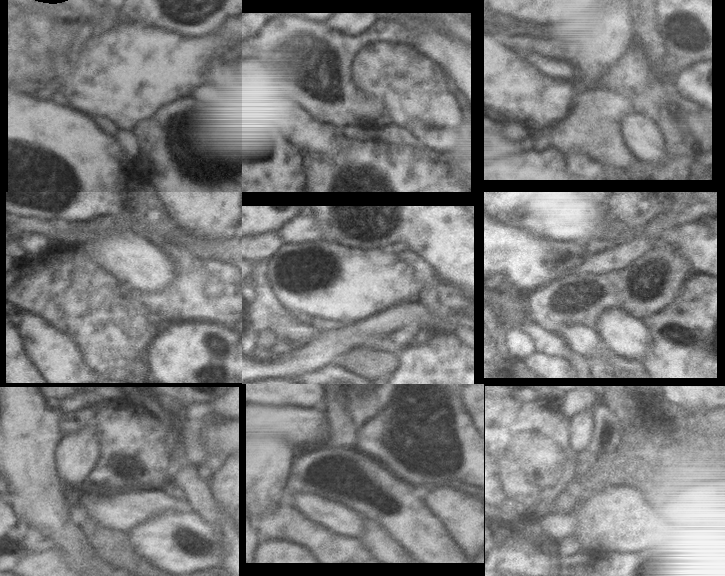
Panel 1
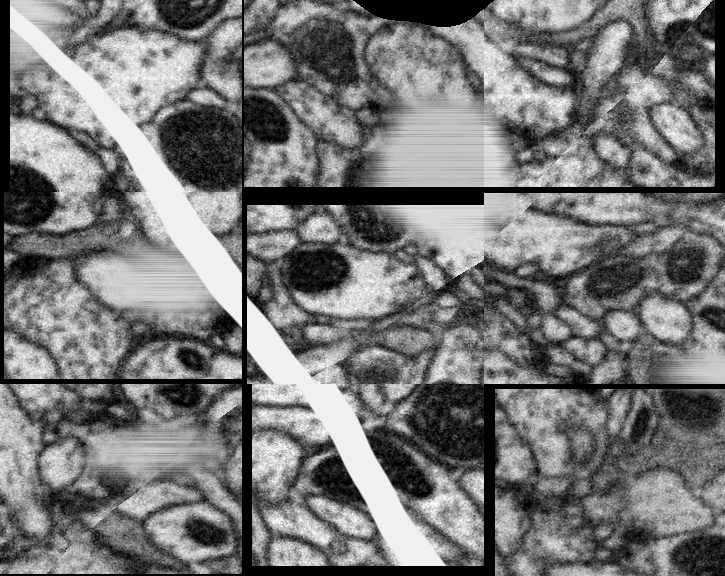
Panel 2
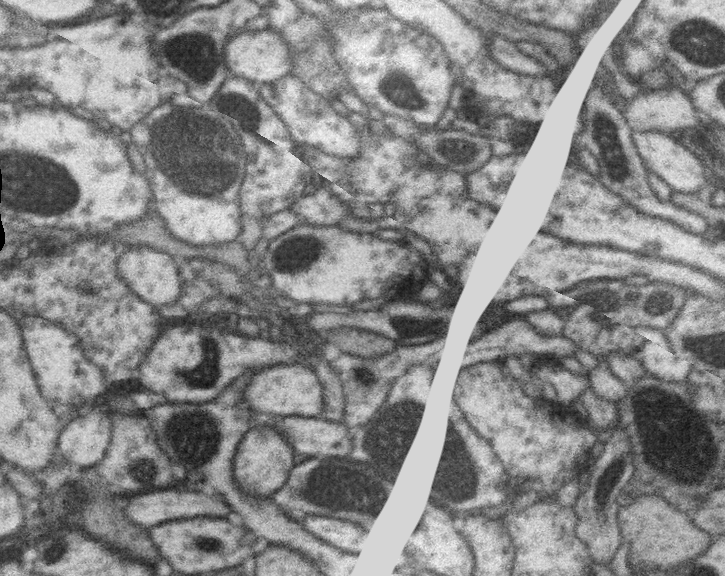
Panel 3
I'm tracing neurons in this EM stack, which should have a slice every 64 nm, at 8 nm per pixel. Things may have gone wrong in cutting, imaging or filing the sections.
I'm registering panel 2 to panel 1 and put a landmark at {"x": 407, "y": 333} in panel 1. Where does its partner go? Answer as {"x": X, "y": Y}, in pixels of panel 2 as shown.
{"x": 445, "y": 314}

